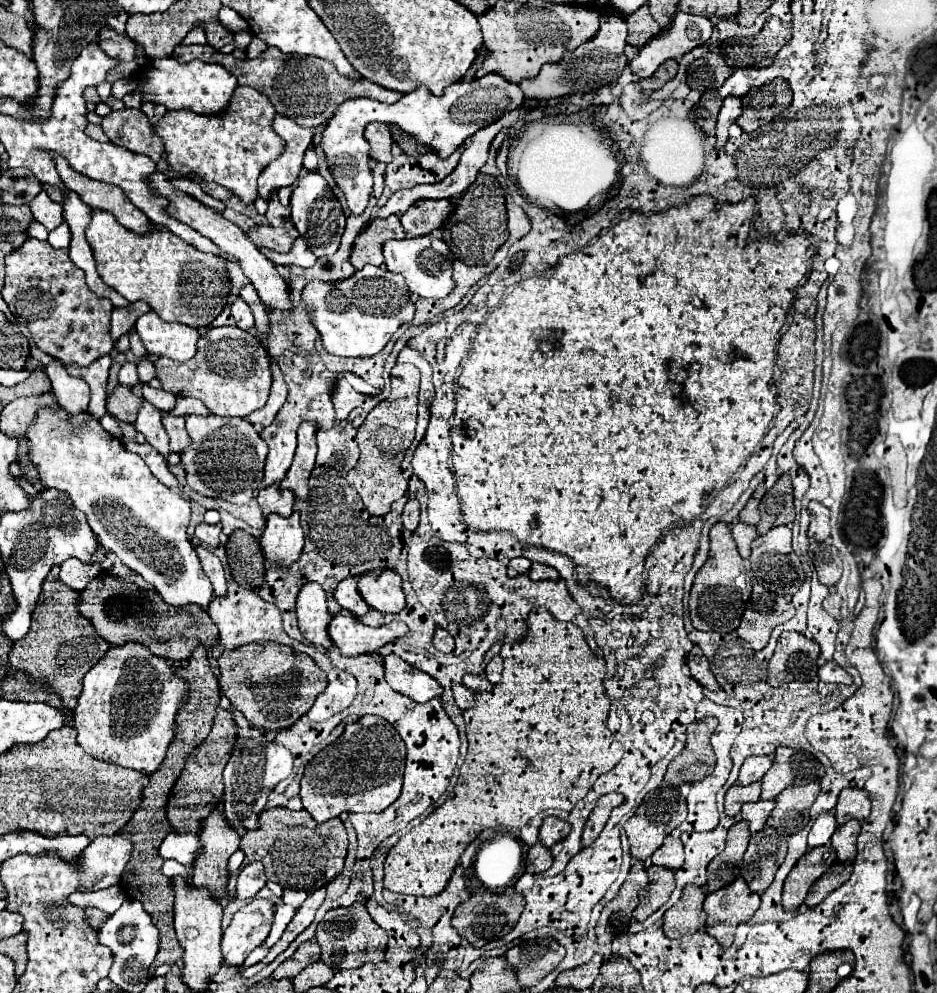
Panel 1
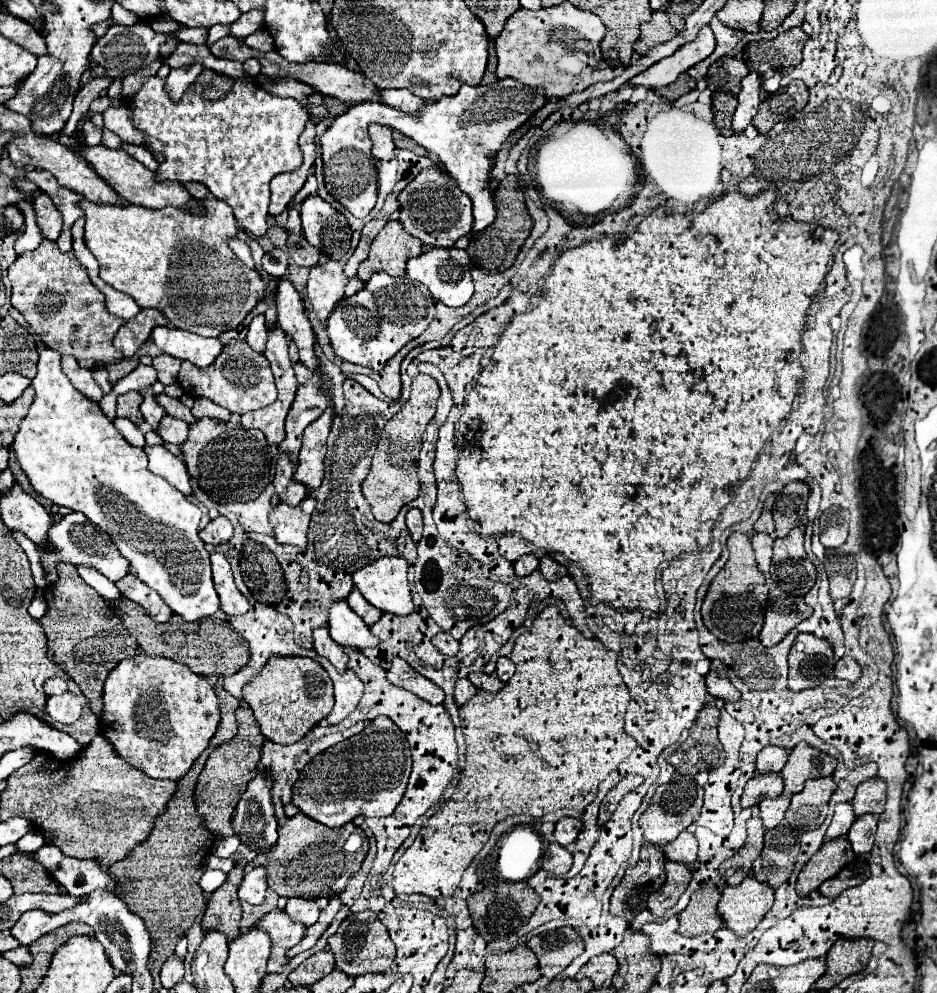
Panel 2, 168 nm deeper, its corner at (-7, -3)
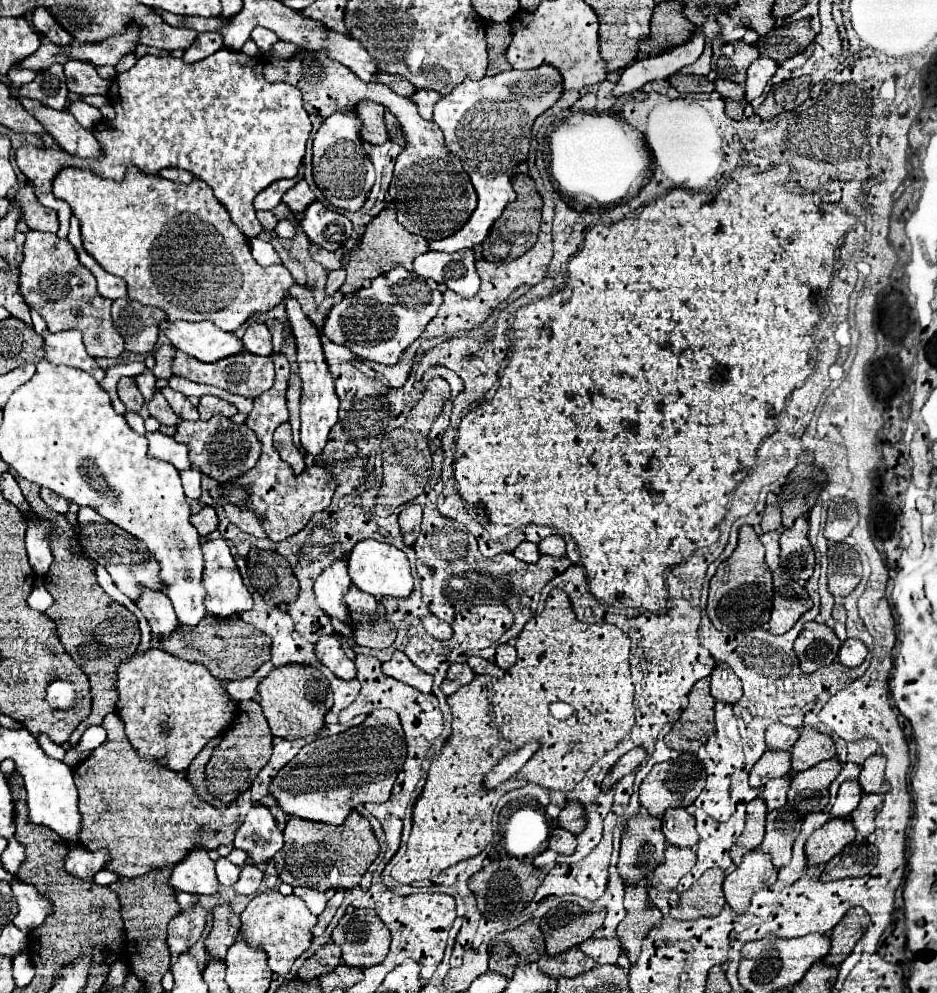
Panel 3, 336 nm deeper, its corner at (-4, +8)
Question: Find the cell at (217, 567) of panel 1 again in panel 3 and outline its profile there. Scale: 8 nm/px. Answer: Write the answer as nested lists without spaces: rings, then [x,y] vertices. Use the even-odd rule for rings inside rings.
[[[226,539],[204,541],[202,543],[202,553],[204,553],[204,589],[206,589],[204,607],[206,607],[206,613],[212,615],[212,617],[228,619],[232,615],[238,615],[238,613],[244,613],[244,611],[252,609],[252,605],[254,605],[252,595],[248,593],[246,585],[242,583],[240,571],[236,567],[236,561],[230,553],[230,547],[228,547]]]

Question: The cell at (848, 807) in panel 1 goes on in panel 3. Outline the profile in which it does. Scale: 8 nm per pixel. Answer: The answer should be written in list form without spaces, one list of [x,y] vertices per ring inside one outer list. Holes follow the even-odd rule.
[[[872,755],[866,759],[862,773],[858,777],[864,793],[876,793],[876,795],[884,795],[888,793],[888,781],[884,777],[884,755]]]

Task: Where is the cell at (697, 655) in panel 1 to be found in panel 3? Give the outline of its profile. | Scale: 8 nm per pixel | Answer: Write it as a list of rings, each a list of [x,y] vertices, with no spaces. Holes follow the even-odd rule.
[[[718,665],[710,675],[710,693],[716,701],[734,705],[742,697],[742,683],[726,665]]]

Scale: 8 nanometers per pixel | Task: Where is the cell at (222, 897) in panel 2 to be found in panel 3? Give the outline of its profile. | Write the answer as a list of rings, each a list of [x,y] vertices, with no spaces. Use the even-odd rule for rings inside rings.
[[[230,905],[216,907],[214,909],[214,927],[204,941],[206,953],[210,957],[224,961],[226,951],[230,945],[236,943],[238,933],[240,933],[240,919],[238,919],[238,915],[232,913]]]

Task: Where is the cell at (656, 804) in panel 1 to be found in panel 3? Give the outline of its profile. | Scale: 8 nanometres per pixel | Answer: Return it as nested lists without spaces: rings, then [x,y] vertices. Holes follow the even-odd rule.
[[[680,753],[676,759],[658,763],[652,767],[652,771],[646,775],[646,779],[640,785],[640,805],[646,813],[652,813],[654,817],[662,817],[666,809],[670,807],[688,807],[696,801],[700,791],[706,783],[706,769],[698,761],[698,757],[692,753]]]

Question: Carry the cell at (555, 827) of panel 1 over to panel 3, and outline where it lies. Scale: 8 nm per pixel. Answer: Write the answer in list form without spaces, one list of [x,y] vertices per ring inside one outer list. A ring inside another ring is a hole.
[[[570,801],[558,815],[558,825],[564,827],[566,831],[578,835],[580,831],[584,831],[586,827],[586,813],[584,813],[584,805],[580,805],[580,801]]]

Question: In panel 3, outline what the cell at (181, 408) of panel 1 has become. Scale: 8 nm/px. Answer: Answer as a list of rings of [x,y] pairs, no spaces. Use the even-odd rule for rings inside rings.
[[[204,395],[200,399],[198,411],[200,411],[200,419],[204,419],[204,421],[208,421],[214,415],[222,415],[222,417],[236,415],[236,407],[232,403],[224,401],[220,397],[212,397],[212,395]]]

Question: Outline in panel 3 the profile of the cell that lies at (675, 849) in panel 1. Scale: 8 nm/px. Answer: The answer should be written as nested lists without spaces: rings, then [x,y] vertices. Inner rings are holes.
[[[668,809],[668,813],[664,813],[662,831],[666,839],[676,847],[694,847],[698,843],[694,817],[686,809]]]

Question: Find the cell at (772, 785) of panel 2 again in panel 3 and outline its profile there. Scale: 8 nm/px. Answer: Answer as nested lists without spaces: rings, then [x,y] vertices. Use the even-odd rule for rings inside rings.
[[[768,749],[750,771],[750,785],[762,787],[772,777],[784,777],[790,771],[790,751]]]

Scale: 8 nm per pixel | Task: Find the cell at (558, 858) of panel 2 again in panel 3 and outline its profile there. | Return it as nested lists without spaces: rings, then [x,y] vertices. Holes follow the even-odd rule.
[[[556,827],[550,835],[550,849],[562,853],[562,855],[572,855],[574,849],[576,849],[576,835],[572,835],[570,831],[562,829],[562,827]]]

